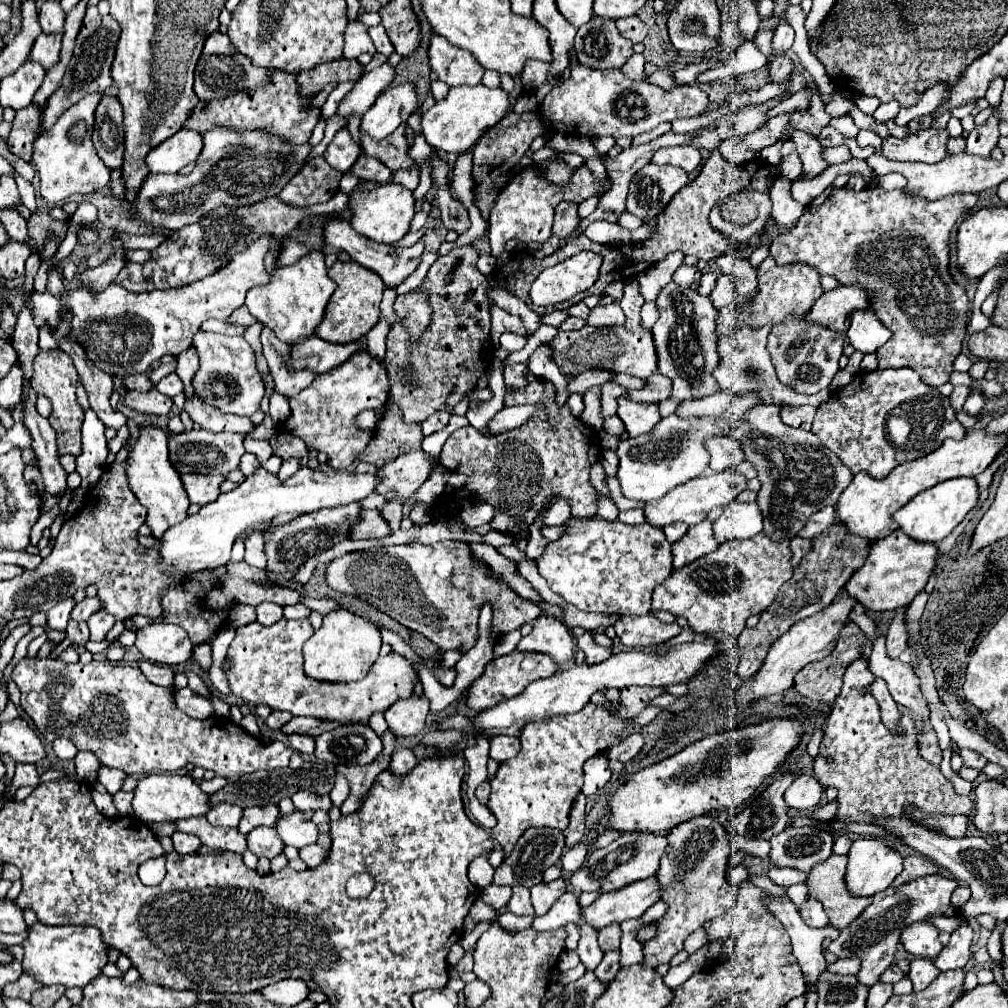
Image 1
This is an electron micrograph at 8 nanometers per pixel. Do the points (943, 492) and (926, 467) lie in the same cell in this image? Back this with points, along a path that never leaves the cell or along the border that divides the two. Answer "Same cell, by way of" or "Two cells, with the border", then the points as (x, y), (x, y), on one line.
Two cells, with the border (899, 528), (899, 523), (895, 522), (893, 516), (916, 495), (922, 493), (922, 491), (927, 491), (942, 481), (957, 479), (958, 477), (976, 478)

